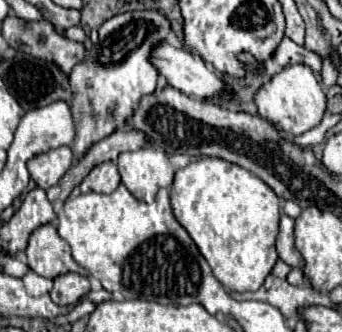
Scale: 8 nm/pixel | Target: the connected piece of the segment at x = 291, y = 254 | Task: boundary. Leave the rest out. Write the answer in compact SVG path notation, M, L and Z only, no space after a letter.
M283 214L281 216L281 226L279 226L279 236L277 236L277 254L283 262L287 262L289 266L297 266L303 268L303 260L299 250L295 250L293 244L293 218Z

